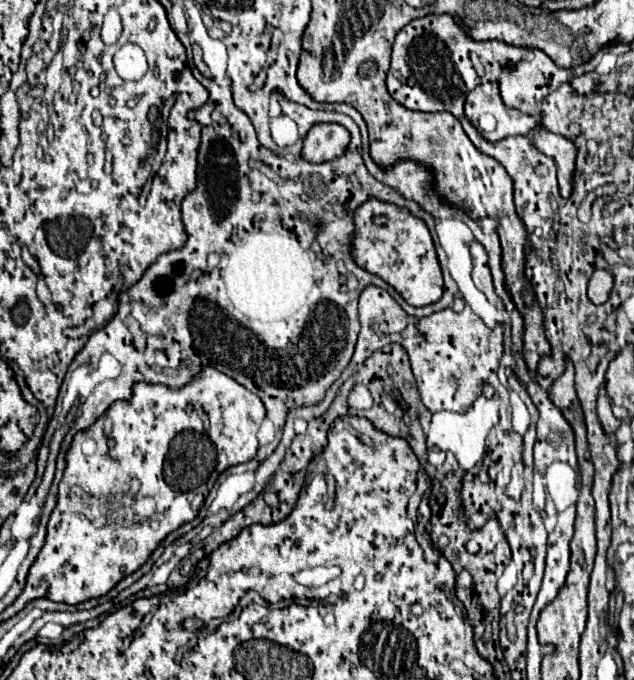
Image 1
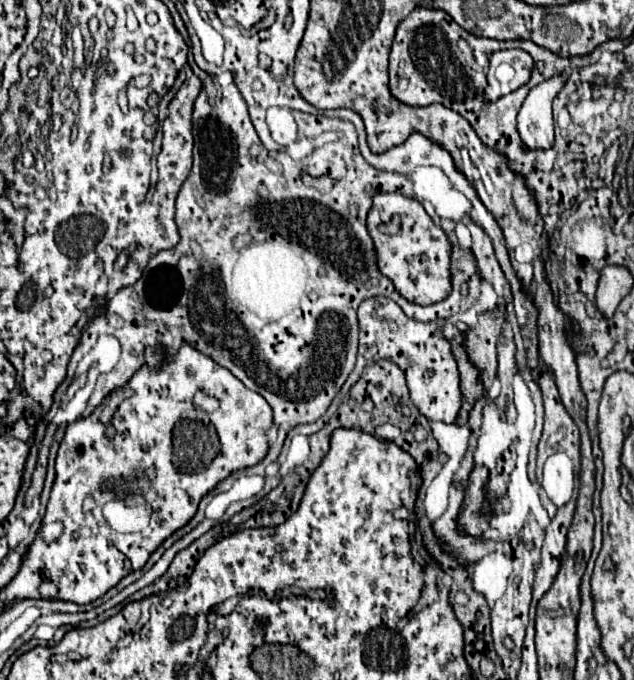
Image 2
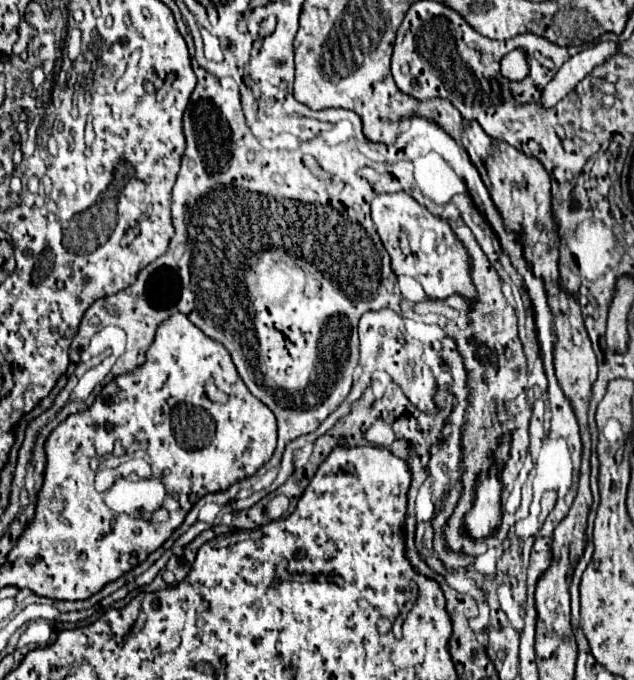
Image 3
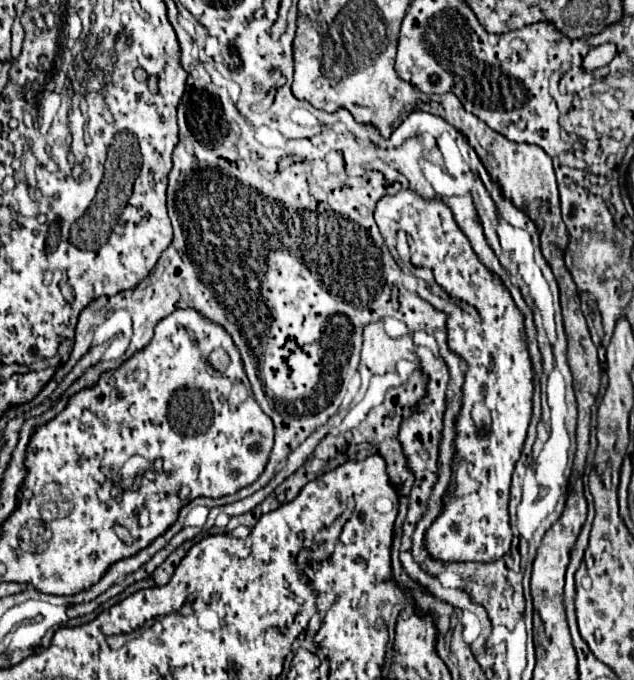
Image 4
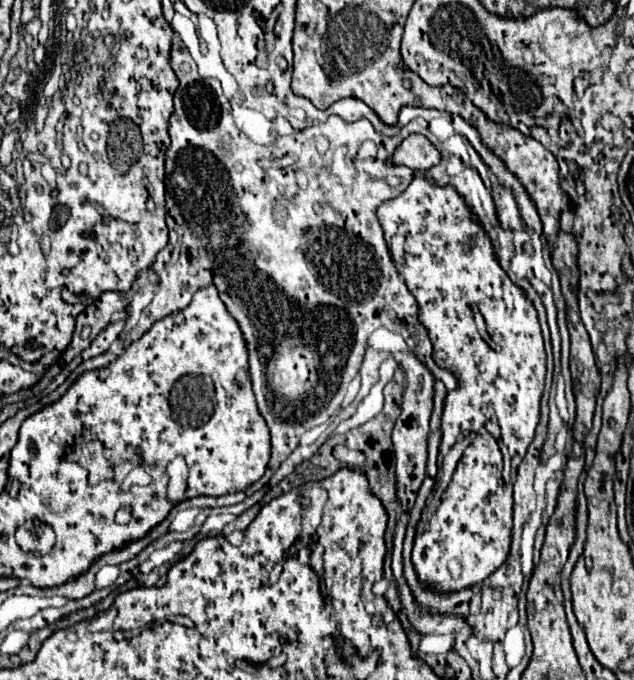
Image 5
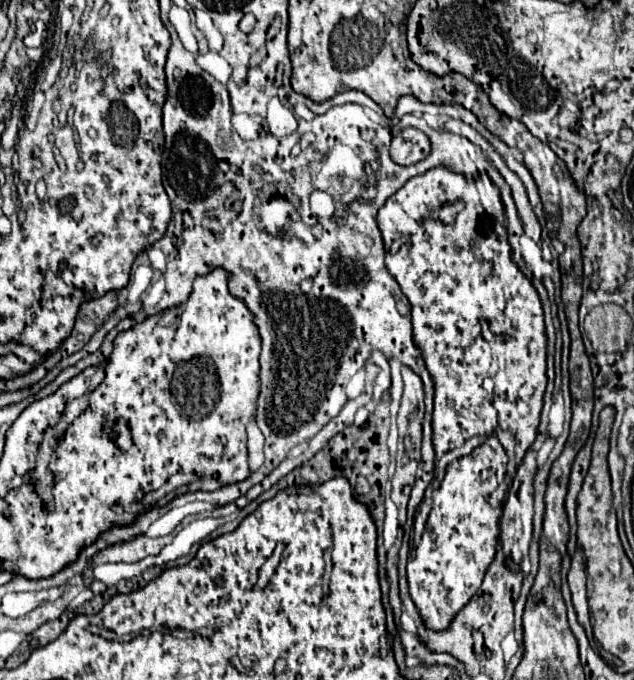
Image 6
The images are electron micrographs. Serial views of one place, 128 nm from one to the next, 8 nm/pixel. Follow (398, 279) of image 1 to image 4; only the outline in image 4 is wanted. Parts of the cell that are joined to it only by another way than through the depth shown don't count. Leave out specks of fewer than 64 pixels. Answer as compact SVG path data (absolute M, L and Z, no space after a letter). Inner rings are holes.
M412 190L384 196L376 204L376 224L392 252L396 230L404 230L408 234L412 264L416 268L432 270L434 282L440 290L428 288L426 300L450 316L448 344L468 364L466 382L462 386L462 412L456 422L456 456L466 462L466 470L470 478L476 480L478 490L446 502L444 514L426 532L428 550L432 558L448 562L496 560L512 542L508 524L508 488L532 416L534 386L530 356L522 332L524 318L500 278L488 272L476 258L468 238L442 200L422 200ZM476 406L488 410L488 426L476 426L484 424L474 418Z

